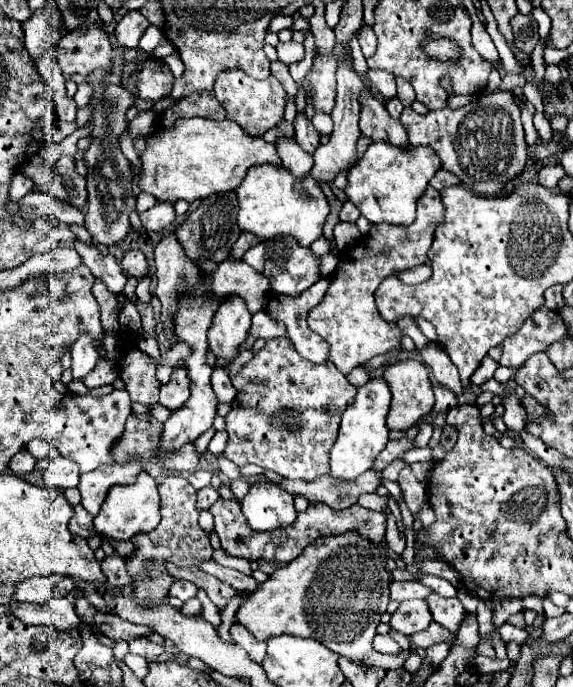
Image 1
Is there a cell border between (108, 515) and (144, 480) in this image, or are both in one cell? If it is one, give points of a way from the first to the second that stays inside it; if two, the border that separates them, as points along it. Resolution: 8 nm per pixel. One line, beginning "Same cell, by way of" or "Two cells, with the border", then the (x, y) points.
Same cell, by way of (128, 502)

